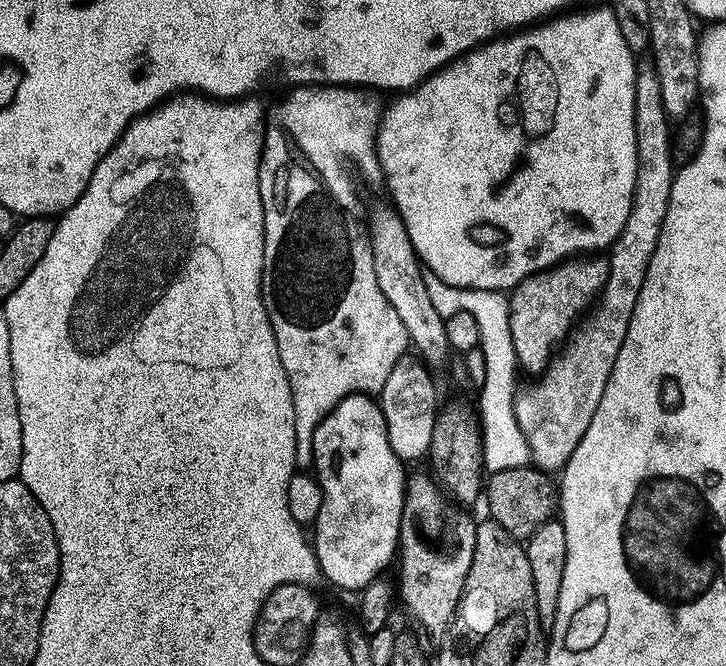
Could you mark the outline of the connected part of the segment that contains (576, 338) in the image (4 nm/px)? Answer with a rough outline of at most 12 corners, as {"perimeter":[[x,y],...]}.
{"perimeter":[[652,66],[636,73],[636,189],[608,281],[516,421],[541,470],[574,454],[622,350],[672,189]]}

